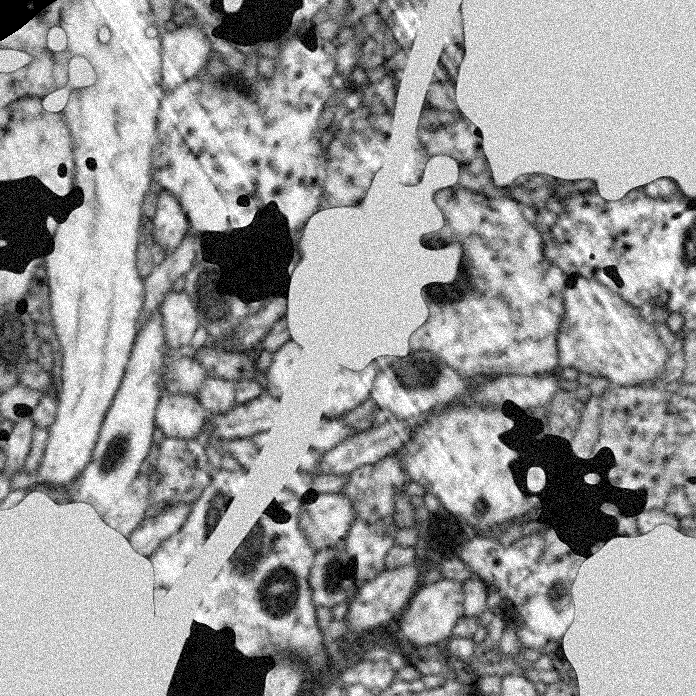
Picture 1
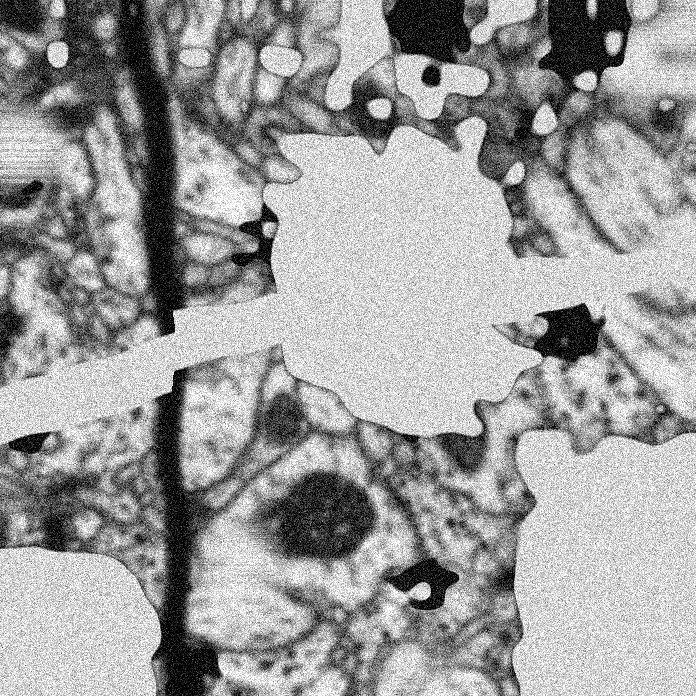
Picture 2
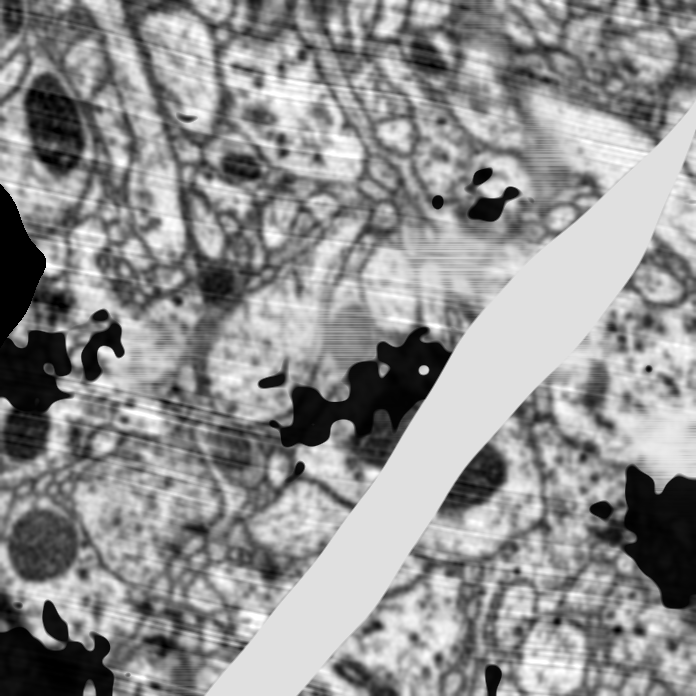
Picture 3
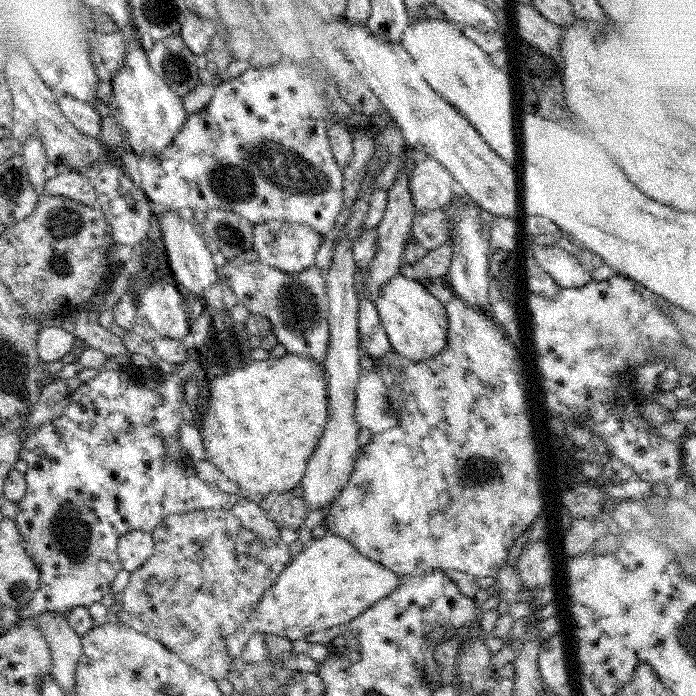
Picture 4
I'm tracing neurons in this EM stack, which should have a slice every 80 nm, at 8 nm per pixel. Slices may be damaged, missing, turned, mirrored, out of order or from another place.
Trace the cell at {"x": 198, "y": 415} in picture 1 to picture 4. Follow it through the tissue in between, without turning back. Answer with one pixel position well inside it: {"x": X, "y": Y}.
{"x": 432, "y": 188}

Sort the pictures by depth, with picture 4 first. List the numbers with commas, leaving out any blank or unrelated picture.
4, 1, 3, 2

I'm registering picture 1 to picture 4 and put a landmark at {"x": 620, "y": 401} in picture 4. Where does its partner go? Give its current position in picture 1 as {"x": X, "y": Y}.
{"x": 270, "y": 116}

